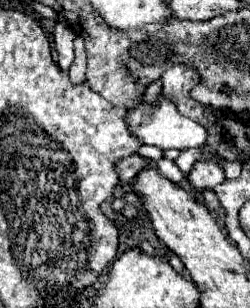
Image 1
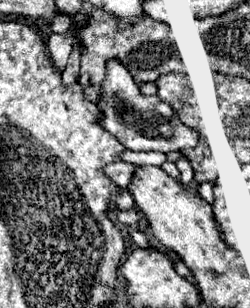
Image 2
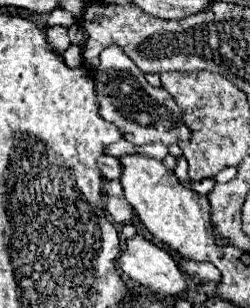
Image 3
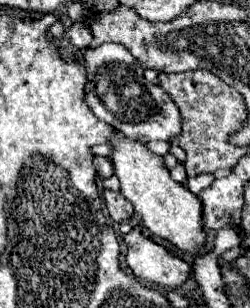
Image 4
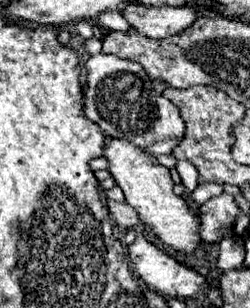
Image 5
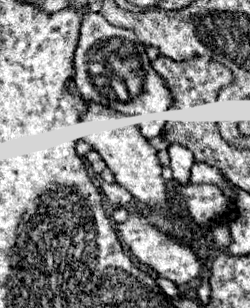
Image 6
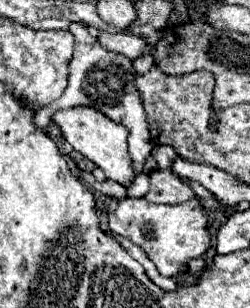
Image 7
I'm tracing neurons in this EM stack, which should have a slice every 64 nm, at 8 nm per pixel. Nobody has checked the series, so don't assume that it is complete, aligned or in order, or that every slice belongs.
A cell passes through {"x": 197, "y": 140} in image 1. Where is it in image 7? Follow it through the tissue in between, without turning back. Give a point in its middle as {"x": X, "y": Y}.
{"x": 100, "y": 79}

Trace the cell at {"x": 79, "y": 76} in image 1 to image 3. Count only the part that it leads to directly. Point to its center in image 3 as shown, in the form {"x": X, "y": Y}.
{"x": 73, "y": 57}

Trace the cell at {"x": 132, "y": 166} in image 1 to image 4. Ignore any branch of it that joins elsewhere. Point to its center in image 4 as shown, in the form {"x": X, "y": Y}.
{"x": 104, "y": 167}

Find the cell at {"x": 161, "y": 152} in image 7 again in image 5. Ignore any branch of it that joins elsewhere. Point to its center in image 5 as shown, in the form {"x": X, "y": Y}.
{"x": 189, "y": 178}

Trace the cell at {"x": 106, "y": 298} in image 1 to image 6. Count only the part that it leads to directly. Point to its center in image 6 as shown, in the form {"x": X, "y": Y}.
{"x": 173, "y": 260}

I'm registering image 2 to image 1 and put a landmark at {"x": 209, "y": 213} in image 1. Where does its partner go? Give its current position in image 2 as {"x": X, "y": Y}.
{"x": 210, "y": 216}

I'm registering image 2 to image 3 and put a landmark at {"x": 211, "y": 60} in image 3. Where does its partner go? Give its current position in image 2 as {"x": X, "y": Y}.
{"x": 226, "y": 58}

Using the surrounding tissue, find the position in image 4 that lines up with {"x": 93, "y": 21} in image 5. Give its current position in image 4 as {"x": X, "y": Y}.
{"x": 83, "y": 8}

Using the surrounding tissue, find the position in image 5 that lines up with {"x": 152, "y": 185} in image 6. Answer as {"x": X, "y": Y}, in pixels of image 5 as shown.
{"x": 158, "y": 201}

